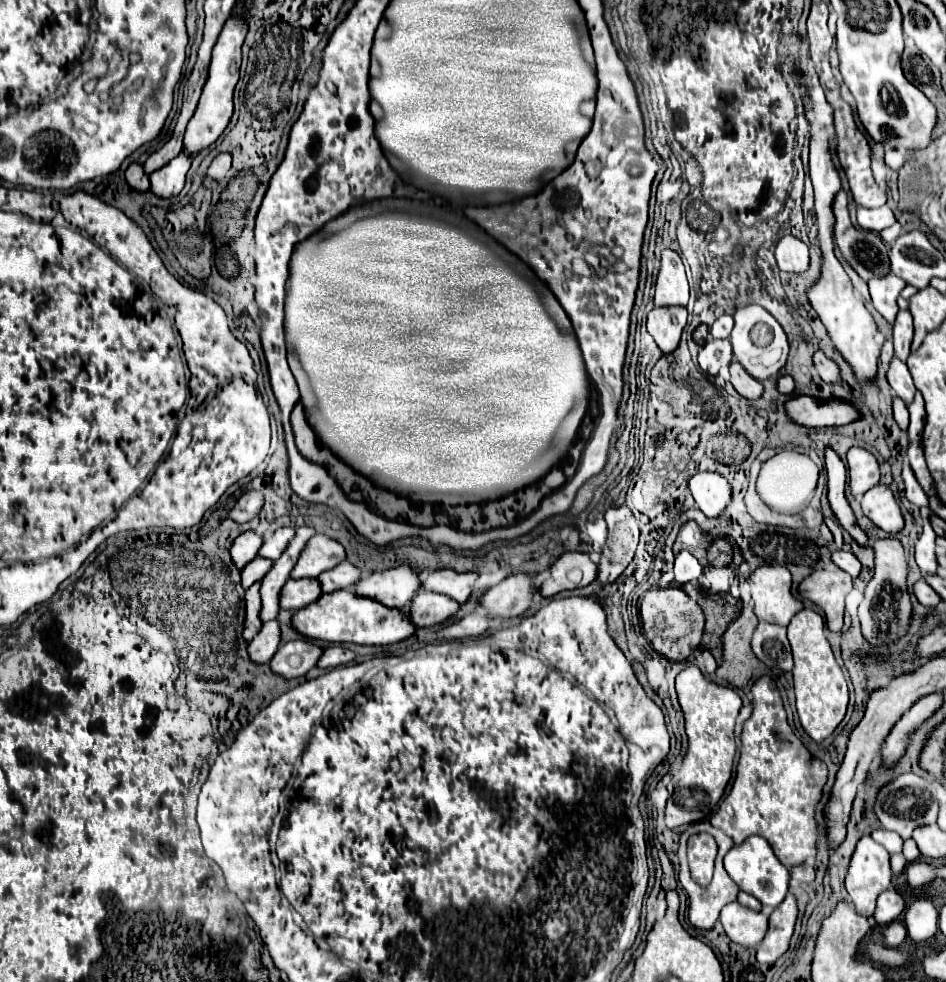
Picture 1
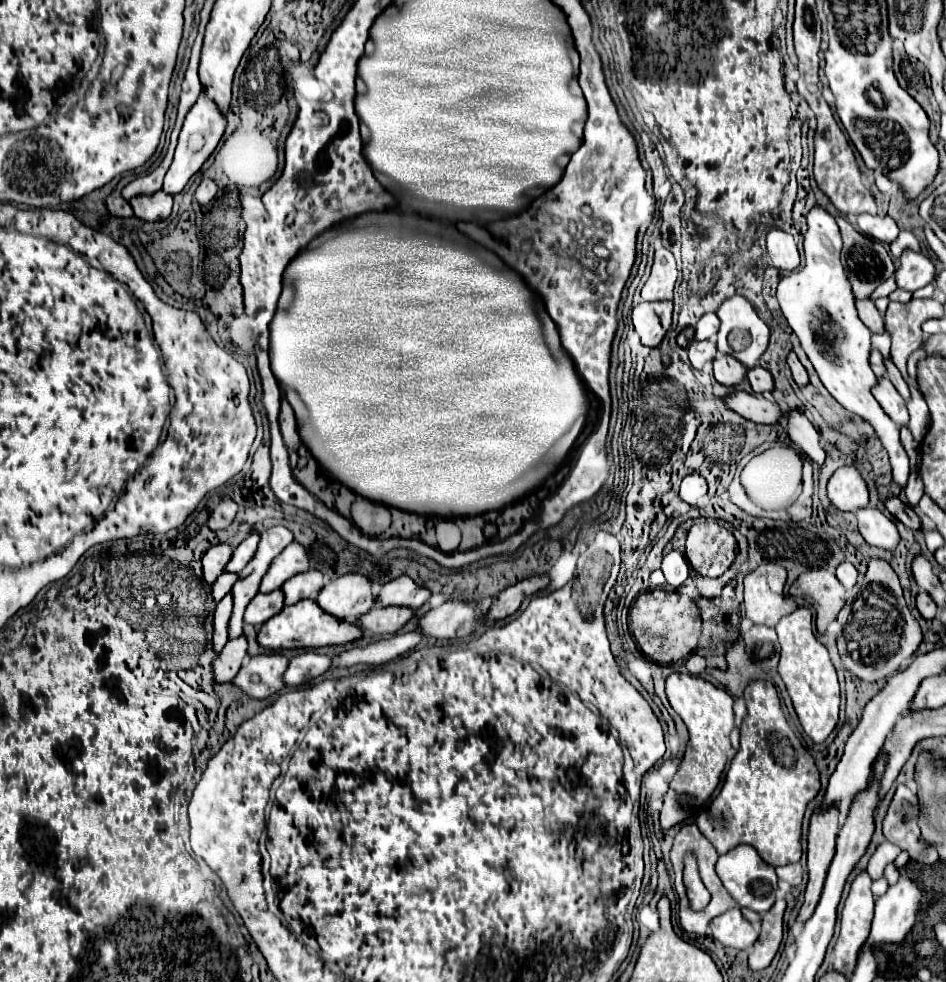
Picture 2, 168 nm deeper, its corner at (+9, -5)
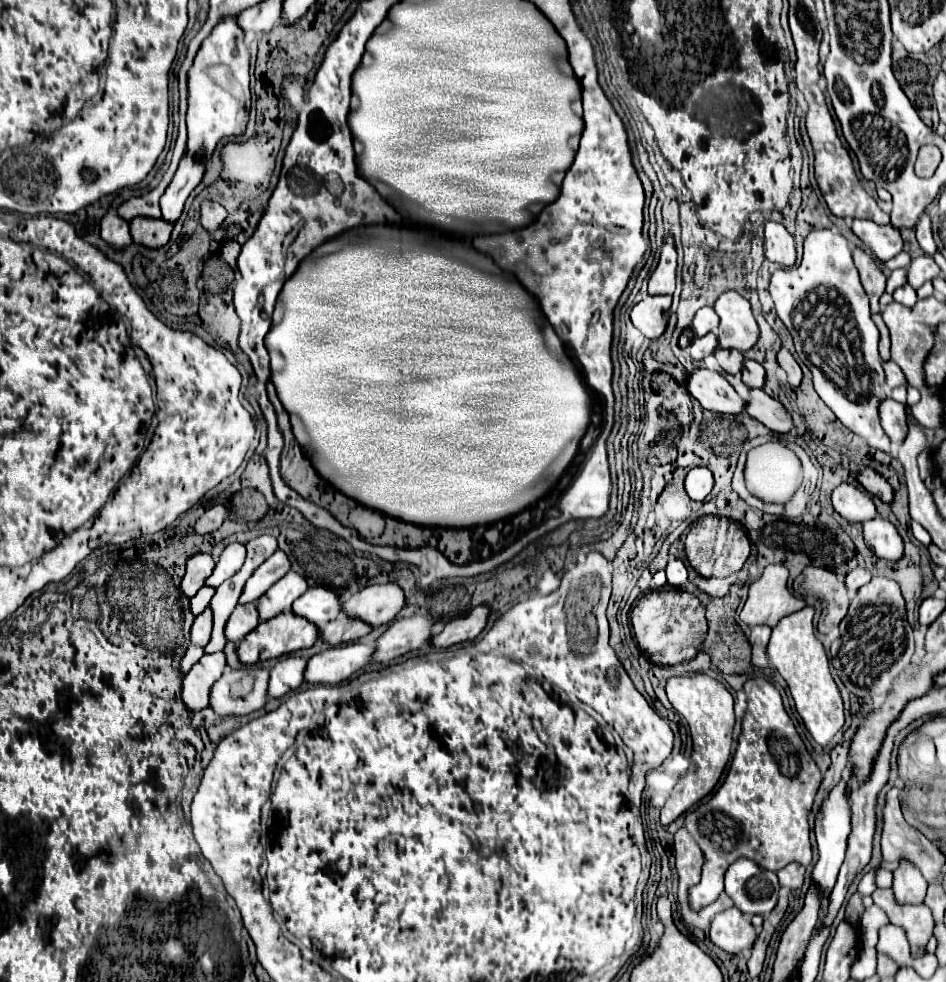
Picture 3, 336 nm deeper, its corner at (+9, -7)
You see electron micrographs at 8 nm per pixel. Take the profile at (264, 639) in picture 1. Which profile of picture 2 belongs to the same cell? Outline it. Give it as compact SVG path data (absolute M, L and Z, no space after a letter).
M241 635L237 639L231 639L215 661L215 681L219 681L219 683L231 681L239 673L239 667L243 665L247 655L249 655L247 637Z

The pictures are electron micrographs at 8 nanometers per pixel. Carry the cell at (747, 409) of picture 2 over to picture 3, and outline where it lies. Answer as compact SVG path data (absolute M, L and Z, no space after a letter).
M703 367L687 373L687 391L701 403L703 409L713 413L743 413L745 401L717 371Z

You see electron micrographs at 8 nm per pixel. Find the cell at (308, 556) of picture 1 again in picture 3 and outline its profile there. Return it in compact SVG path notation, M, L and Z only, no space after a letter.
M275 551L259 569L253 571L253 575L247 579L243 593L239 597L239 603L253 603L257 601L275 581L279 581L287 571L291 563L283 551Z

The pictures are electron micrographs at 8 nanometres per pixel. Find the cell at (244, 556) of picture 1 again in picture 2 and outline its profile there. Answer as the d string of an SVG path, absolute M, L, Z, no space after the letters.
M219 543L211 547L203 555L203 579L207 583L215 583L215 579L225 571L225 563L229 563L233 555L233 547L227 543Z

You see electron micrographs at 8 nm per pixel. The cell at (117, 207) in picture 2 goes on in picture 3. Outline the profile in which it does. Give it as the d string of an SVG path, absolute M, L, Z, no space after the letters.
M109 209L109 213L101 219L101 239L115 249L125 249L131 245L129 225L117 215L115 209Z

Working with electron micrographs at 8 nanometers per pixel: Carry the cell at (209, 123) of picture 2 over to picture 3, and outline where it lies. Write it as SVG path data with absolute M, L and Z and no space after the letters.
M183 157L181 165L179 165L179 169L177 169L173 181L171 181L171 185L167 187L167 191L161 197L163 221L175 223L181 217L187 197L201 183L201 179L203 179L203 165L201 163L193 165L191 159Z

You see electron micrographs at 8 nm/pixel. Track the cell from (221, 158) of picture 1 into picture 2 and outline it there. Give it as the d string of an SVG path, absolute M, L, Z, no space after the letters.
M201 179L197 191L195 191L195 199L199 201L199 205L207 205L209 201L213 201L217 195L217 185L213 179Z

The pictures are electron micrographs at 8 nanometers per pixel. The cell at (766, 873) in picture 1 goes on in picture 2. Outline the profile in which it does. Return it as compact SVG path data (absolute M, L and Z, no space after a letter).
M739 845L739 847L727 851L727 855L719 857L715 869L717 869L717 875L723 883L723 887L733 895L737 905L753 909L757 913L765 913L775 903L775 893L777 893L775 869L771 865L767 865L751 845Z

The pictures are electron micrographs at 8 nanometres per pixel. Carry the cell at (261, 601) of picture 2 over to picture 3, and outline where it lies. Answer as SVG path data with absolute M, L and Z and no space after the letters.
M255 603L249 605L237 605L235 611L231 613L227 625L225 625L225 637L227 641L241 641L247 633L251 633L259 623Z

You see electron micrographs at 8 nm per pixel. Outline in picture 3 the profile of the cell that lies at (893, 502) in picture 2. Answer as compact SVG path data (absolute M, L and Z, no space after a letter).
M863 467L859 473L857 473L857 481L871 493L871 495L877 495L881 501L885 503L891 503L891 497L893 497L893 489L889 487L889 483L871 467Z

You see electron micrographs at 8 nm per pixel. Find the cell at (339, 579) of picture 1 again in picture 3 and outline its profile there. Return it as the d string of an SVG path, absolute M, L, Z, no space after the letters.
M289 571L285 573L267 593L263 593L263 597L259 597L257 611L259 611L259 621L267 621L279 613L285 613L291 609L291 603L301 597L307 591L307 581Z

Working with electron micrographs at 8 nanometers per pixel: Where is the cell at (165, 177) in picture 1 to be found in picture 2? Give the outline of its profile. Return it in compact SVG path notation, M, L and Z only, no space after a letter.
M159 189L151 195L135 195L135 199L131 199L129 203L135 211L135 217L145 221L159 221L169 217L173 207L173 197L167 195L163 189Z

